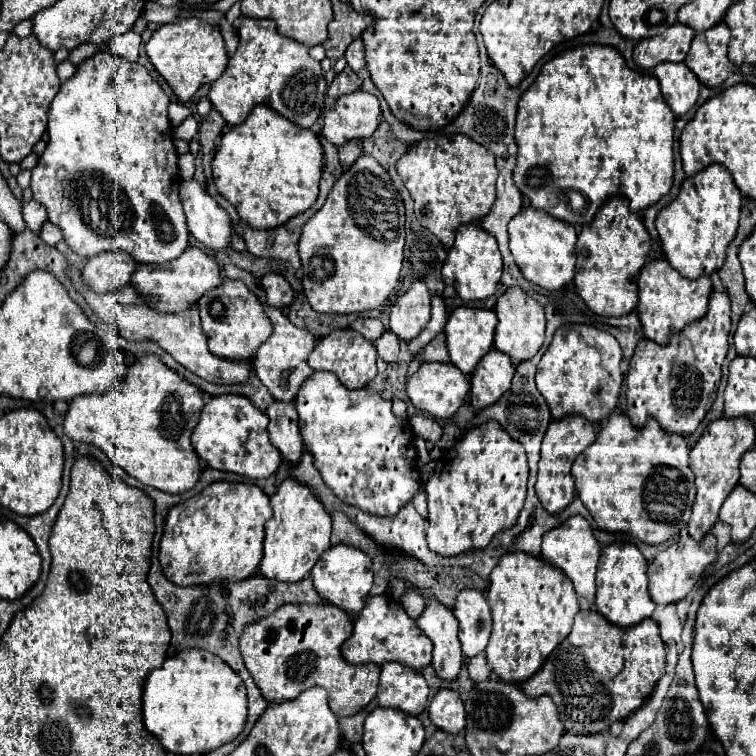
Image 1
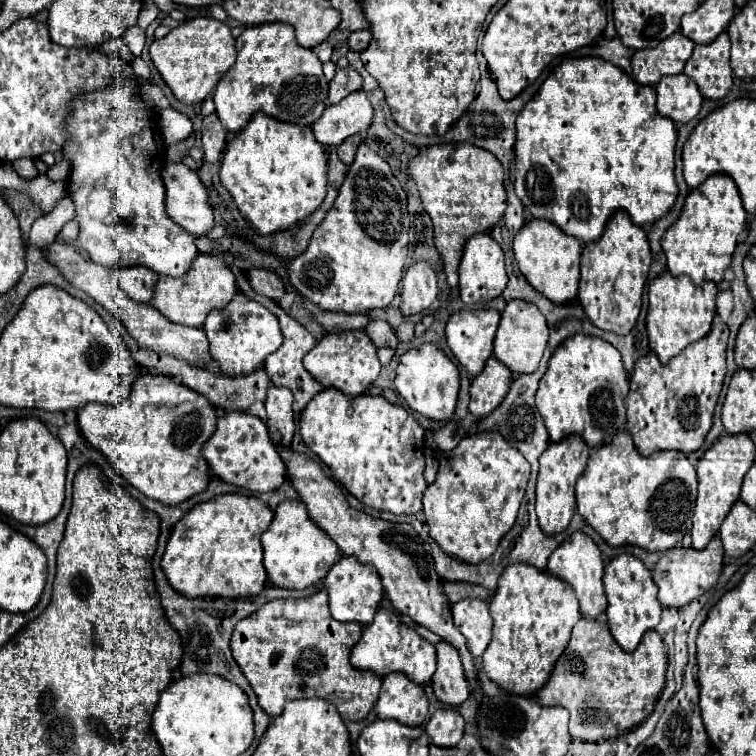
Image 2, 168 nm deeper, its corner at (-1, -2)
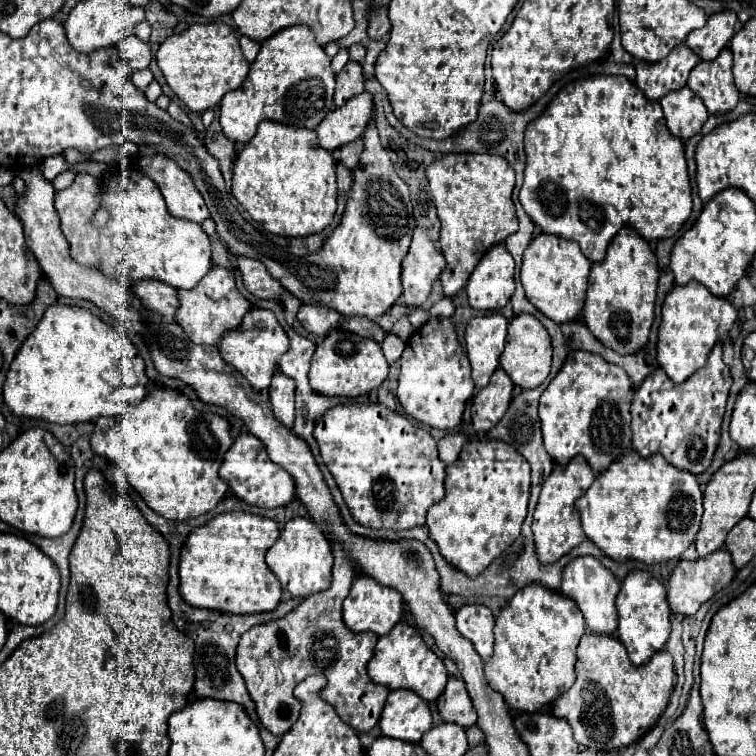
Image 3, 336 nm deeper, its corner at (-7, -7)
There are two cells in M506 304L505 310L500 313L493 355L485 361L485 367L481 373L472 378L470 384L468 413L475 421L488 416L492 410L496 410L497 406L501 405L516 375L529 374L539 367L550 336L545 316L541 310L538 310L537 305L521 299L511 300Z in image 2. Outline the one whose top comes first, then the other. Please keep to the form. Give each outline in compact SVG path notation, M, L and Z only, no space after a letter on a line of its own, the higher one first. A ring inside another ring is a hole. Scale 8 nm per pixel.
M515 299L506 303L500 313L500 322L495 335L493 355L500 360L514 375L529 374L539 367L539 362L546 349L550 330L545 316L537 305L526 300Z
M494 355L485 361L481 373L472 378L468 413L475 421L488 416L501 405L511 387L514 373Z

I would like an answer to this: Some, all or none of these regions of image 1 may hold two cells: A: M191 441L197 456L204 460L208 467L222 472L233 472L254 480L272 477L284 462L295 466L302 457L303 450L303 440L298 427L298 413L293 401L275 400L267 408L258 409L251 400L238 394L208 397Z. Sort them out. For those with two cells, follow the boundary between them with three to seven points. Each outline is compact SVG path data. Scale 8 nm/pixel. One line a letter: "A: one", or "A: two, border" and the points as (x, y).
A: two, border (264, 409), (264, 413), (268, 418), (267, 434), (269, 440), (280, 452), (284, 461)

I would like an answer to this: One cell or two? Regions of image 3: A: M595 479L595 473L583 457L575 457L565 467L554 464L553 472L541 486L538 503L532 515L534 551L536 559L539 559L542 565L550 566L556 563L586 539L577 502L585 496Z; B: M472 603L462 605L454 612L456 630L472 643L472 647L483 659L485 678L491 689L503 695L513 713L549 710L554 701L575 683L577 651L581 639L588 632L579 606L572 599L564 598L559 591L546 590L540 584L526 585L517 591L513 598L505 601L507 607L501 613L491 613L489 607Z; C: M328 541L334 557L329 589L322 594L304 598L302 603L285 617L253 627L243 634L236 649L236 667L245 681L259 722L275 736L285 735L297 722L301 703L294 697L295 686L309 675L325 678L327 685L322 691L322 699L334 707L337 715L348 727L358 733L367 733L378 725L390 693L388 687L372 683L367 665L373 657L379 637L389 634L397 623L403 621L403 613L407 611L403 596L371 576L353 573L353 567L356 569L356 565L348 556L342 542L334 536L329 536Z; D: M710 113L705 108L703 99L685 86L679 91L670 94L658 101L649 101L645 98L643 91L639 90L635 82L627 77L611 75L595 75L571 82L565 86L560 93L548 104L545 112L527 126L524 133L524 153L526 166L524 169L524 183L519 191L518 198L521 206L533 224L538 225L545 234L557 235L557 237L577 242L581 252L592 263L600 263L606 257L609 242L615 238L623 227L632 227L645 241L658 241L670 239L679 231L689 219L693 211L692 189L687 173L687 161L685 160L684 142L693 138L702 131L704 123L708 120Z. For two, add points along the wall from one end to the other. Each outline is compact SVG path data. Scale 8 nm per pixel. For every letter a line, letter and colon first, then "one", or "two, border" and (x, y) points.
A: one
B: two, border (496, 613), (493, 628), (494, 644), (492, 654), (484, 662)
C: two, border (358, 574), (342, 603), (341, 618), (354, 632), (370, 631), (378, 637)
D: two, border (659, 102), (663, 121), (667, 129), (672, 135), (683, 142)

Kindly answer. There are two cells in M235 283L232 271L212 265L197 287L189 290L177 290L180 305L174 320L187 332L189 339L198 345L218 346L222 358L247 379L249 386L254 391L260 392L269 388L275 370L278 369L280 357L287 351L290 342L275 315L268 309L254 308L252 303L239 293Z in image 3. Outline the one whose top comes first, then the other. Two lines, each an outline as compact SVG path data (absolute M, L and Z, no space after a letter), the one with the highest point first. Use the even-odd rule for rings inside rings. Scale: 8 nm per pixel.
M212 265L197 287L189 290L177 290L179 310L174 320L187 332L189 339L198 345L220 345L226 331L241 325L244 315L253 307L237 289L232 271L218 265Z
M252 307L244 315L239 327L224 333L218 348L222 358L247 379L254 391L260 392L269 388L275 370L278 369L280 357L287 351L289 345L289 338L275 315L268 309Z

